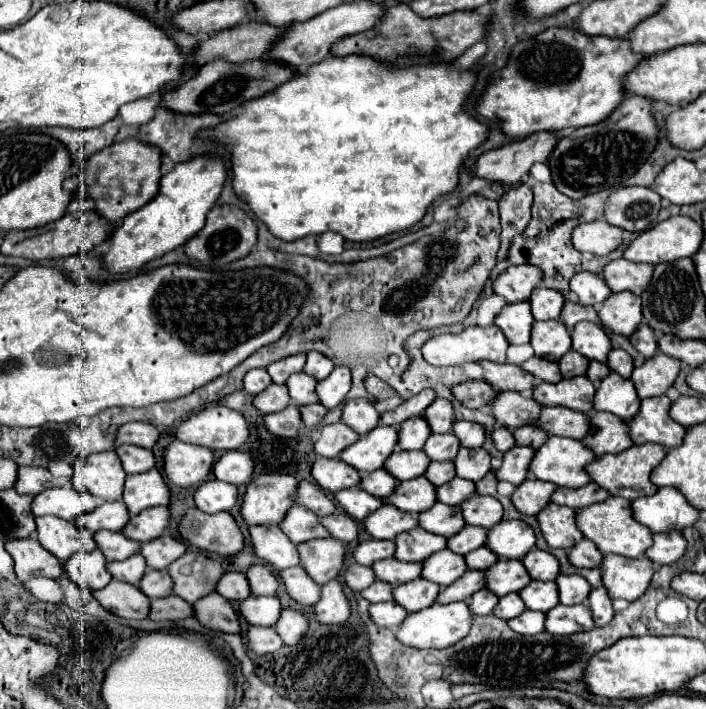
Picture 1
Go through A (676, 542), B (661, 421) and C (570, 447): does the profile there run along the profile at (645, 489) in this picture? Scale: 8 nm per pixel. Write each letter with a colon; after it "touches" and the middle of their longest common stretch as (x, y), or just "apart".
A: apart
B: touches (653, 443)
C: touches (586, 466)

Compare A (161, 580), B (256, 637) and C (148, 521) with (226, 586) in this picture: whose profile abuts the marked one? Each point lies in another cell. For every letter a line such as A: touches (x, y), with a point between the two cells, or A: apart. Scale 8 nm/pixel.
A: apart
B: apart
C: apart

